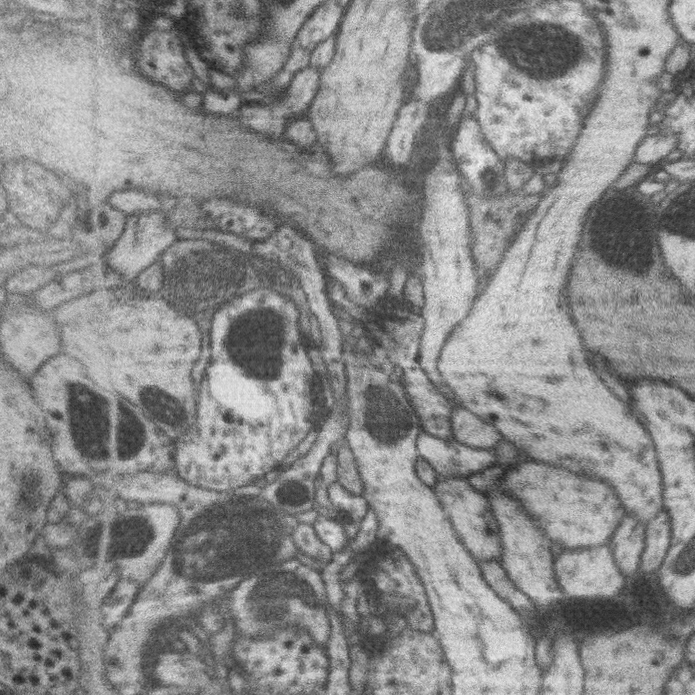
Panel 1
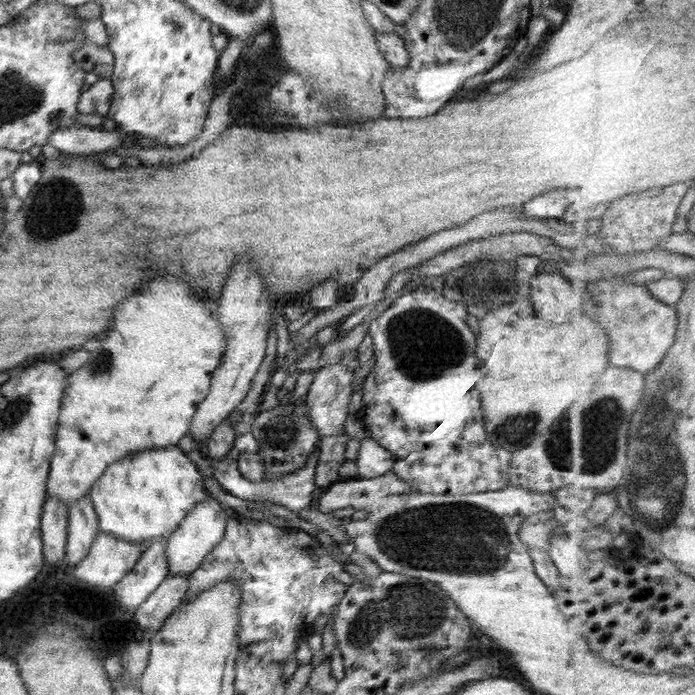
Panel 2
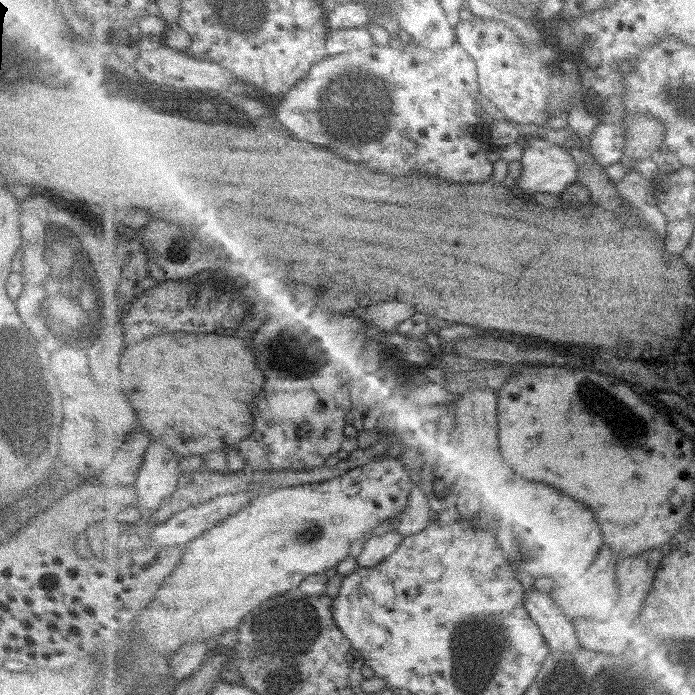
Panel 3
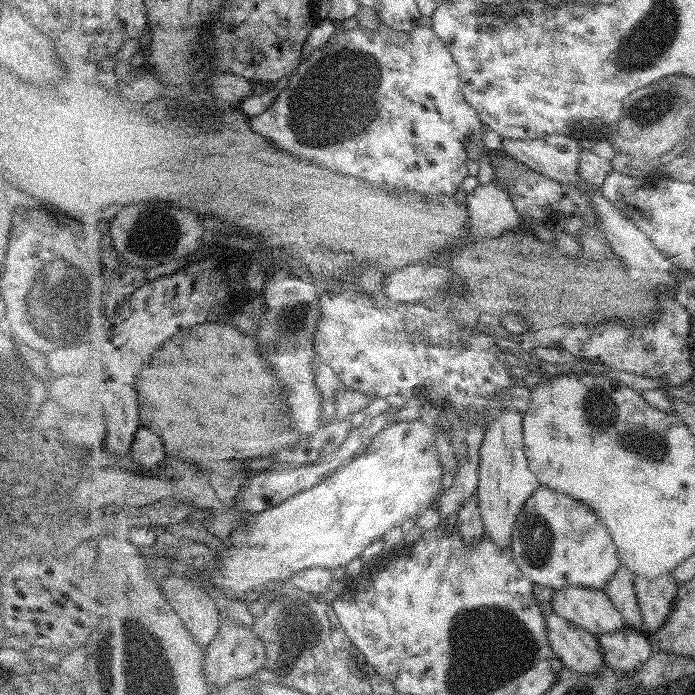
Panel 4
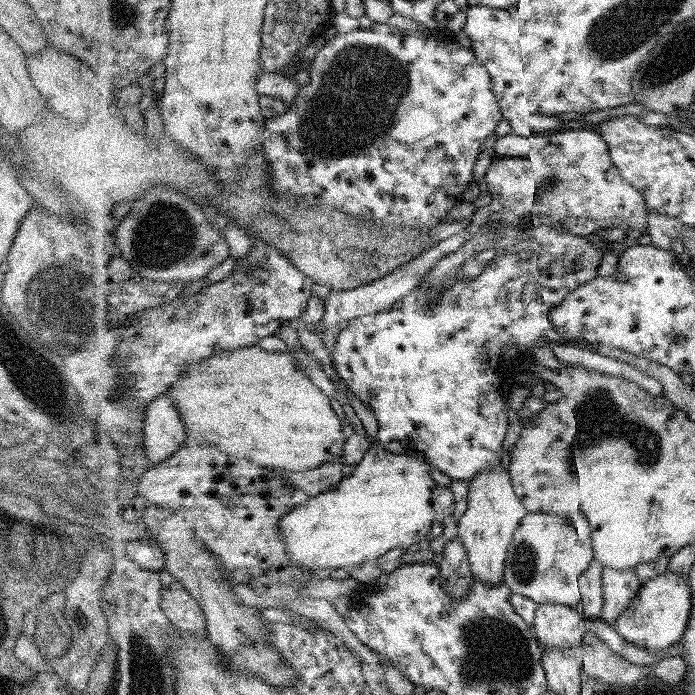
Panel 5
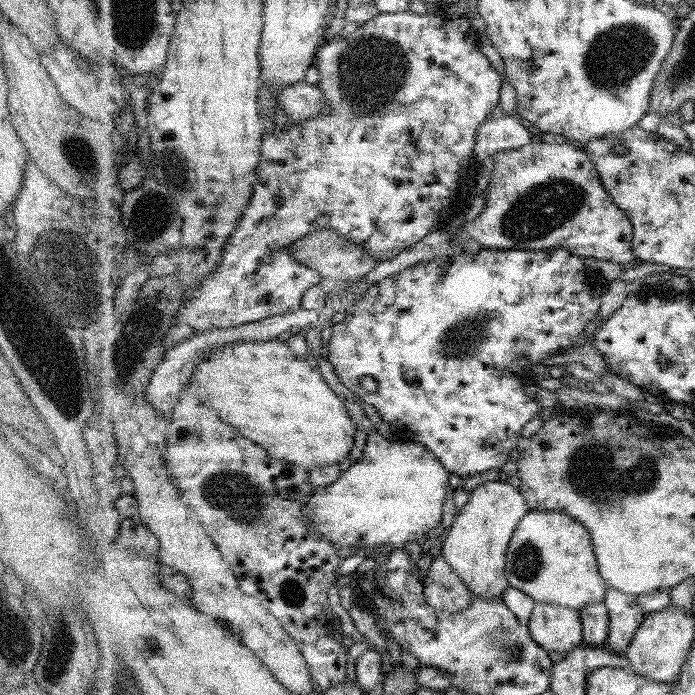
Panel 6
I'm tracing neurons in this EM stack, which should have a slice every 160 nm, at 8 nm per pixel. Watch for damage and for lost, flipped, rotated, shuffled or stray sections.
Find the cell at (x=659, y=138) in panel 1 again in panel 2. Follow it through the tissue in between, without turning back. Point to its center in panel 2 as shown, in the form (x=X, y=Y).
(x=75, y=140)

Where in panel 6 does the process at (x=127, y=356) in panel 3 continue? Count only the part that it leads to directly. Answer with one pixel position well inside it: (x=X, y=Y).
(x=270, y=396)

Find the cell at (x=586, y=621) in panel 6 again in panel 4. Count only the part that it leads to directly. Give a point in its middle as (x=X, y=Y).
(x=623, y=591)

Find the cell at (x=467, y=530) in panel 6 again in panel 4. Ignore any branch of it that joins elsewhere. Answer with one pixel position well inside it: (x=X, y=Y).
(x=505, y=481)

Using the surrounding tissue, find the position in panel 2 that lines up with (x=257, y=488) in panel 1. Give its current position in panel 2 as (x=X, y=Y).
(x=427, y=496)

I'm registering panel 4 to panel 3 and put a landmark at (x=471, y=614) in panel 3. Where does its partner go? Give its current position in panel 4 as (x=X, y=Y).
(x=473, y=619)

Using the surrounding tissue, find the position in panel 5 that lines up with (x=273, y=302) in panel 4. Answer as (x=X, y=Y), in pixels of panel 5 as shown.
(x=298, y=332)

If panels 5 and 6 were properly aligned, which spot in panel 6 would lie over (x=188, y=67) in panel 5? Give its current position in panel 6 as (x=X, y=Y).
(x=186, y=65)

